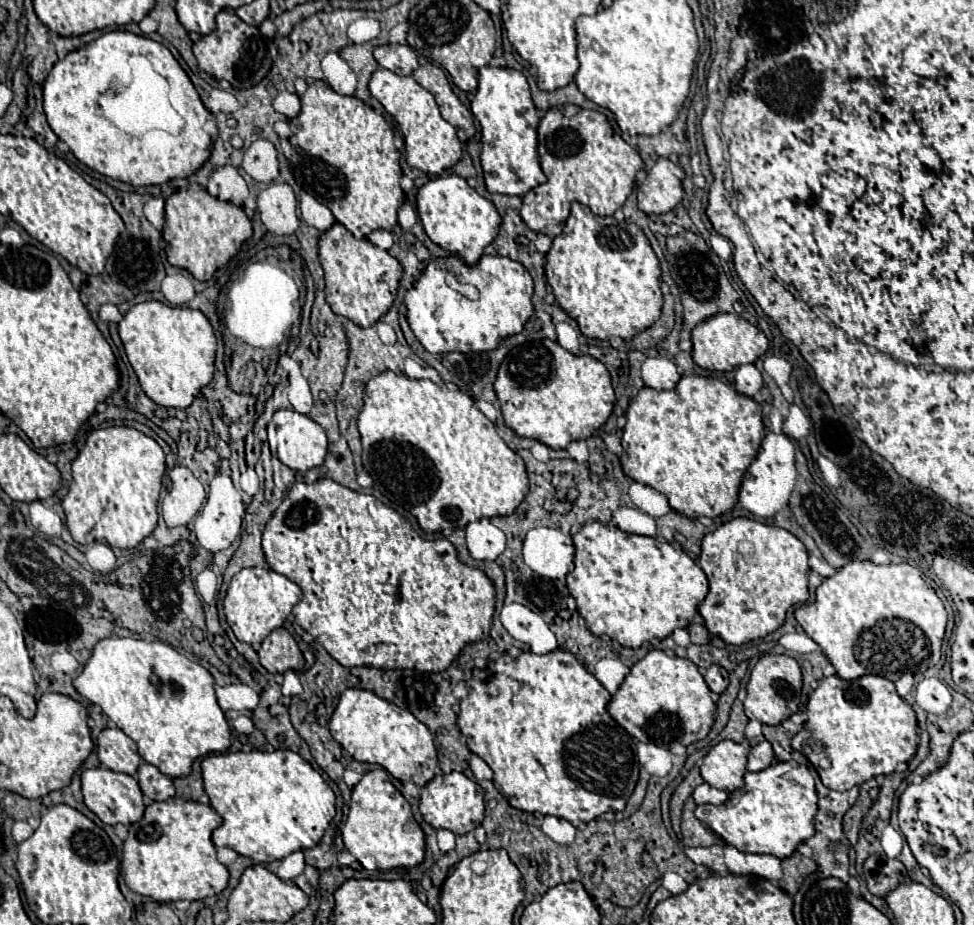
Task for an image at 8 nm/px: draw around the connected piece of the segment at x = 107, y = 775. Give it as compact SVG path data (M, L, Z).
M103 766L83 770L81 772L81 790L85 796L85 806L105 824L131 826L133 822L141 820L141 816L143 816L143 810L145 810L143 794L139 790L137 780L129 774L119 774L119 772L107 770Z

